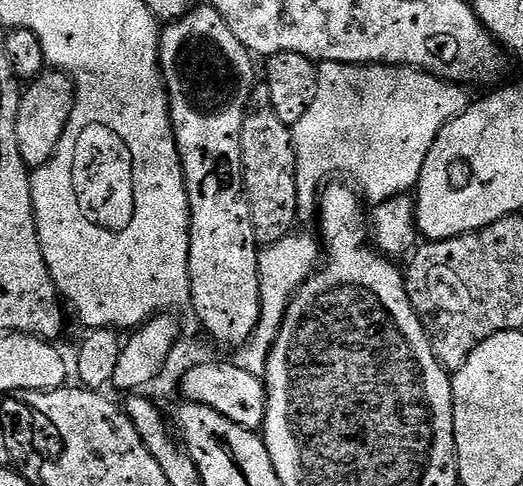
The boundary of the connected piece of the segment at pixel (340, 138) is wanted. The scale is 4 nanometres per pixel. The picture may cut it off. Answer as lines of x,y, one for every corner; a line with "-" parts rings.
325,60
317,67
316,73
318,90
314,94
314,102
310,102
310,110
306,110
292,128
292,141
296,147
299,219
304,221
317,215
322,189
333,179
332,172
349,172
364,187
365,197
368,195
376,204
388,200
370,216
370,234
374,244
376,240
375,247
388,258
407,257
418,244
416,201
411,195
400,195
411,193
419,184
430,146
434,146
441,130
455,116
468,109
470,97
461,85
450,84
425,71
413,74
404,66
339,64

